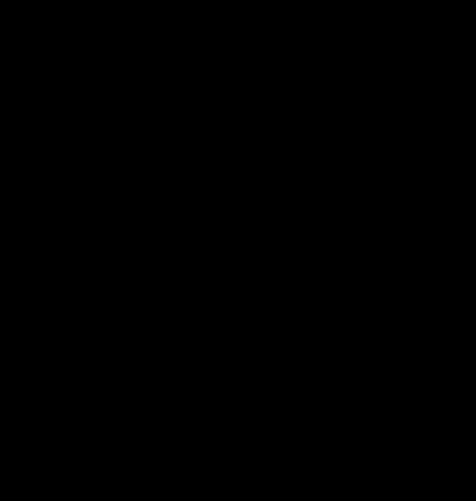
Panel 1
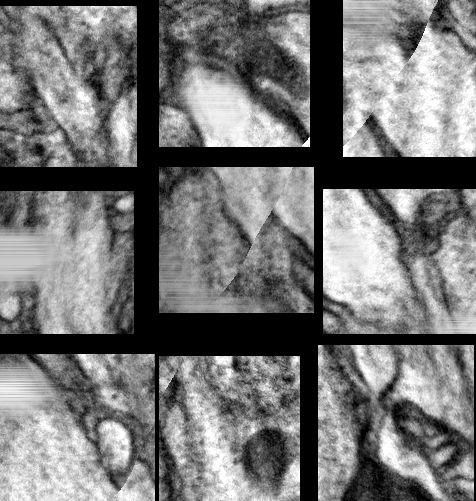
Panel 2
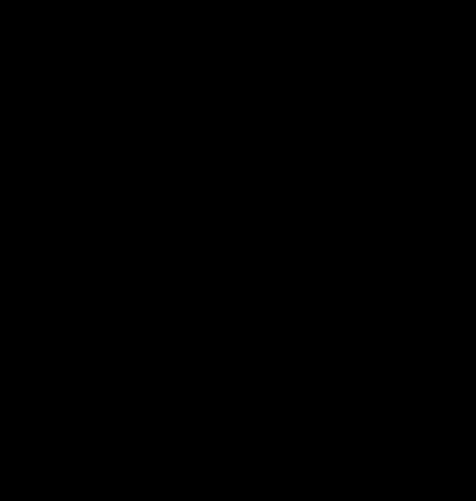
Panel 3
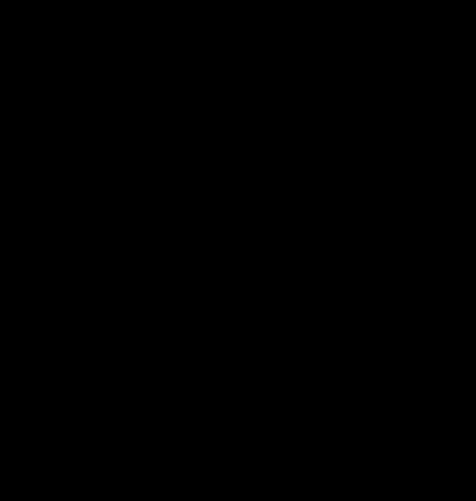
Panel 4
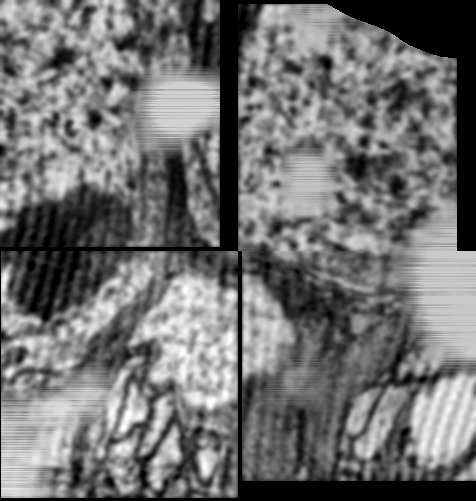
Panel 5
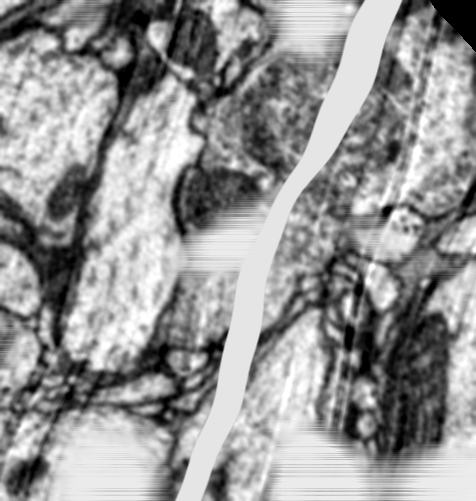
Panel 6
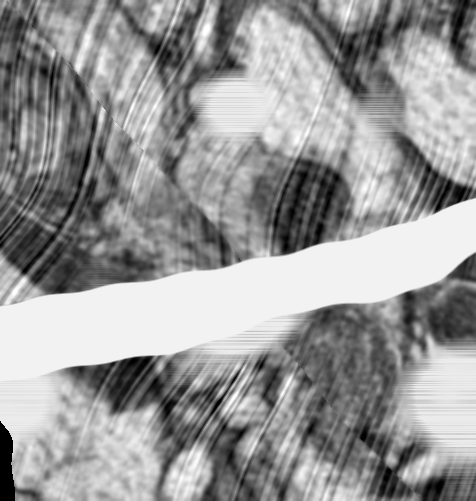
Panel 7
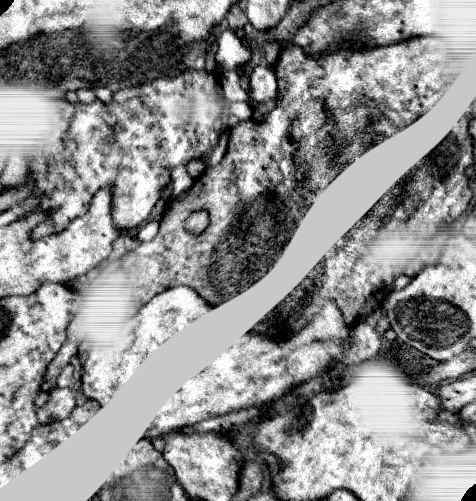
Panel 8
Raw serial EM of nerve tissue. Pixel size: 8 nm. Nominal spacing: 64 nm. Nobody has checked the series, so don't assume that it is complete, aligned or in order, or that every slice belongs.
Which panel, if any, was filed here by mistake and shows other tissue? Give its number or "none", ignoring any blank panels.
5

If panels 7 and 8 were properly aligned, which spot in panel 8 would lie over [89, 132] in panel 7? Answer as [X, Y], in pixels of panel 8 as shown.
[19, 211]

